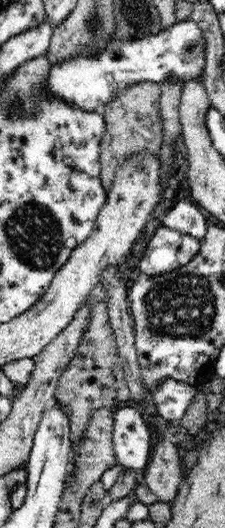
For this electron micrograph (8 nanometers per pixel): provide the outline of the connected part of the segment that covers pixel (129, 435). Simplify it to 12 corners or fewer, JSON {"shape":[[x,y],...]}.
{"shape":[[140,409],[113,412],[116,462],[141,473],[151,457]]}

